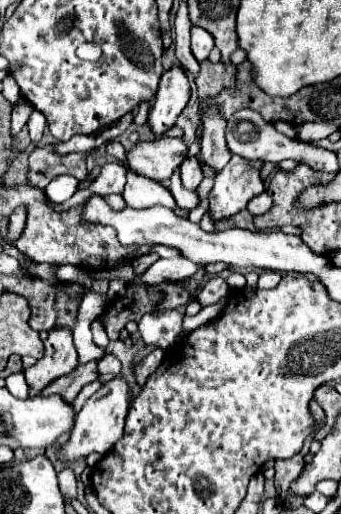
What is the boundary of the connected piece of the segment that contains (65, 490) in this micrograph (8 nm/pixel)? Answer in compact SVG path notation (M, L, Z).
M64 468L60 474L58 474L58 480L60 480L60 490L64 496L70 496L70 498L76 498L76 476L70 468Z

